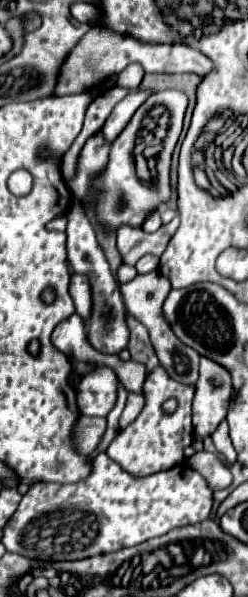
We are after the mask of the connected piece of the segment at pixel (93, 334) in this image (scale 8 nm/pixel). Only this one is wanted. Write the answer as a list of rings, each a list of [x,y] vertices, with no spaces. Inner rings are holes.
[[[74,201],[70,205],[70,209],[66,211],[68,217],[68,229],[66,229],[66,249],[68,249],[68,261],[74,269],[74,273],[86,275],[90,281],[90,289],[92,289],[92,311],[90,311],[90,319],[88,319],[88,341],[90,345],[100,351],[100,353],[120,353],[128,341],[130,341],[130,331],[128,331],[128,323],[126,323],[126,309],[124,309],[124,301],[122,301],[122,293],[120,293],[120,285],[114,279],[108,261],[104,257],[102,247],[96,241],[96,233],[86,217],[86,211],[82,207],[82,203]]]

